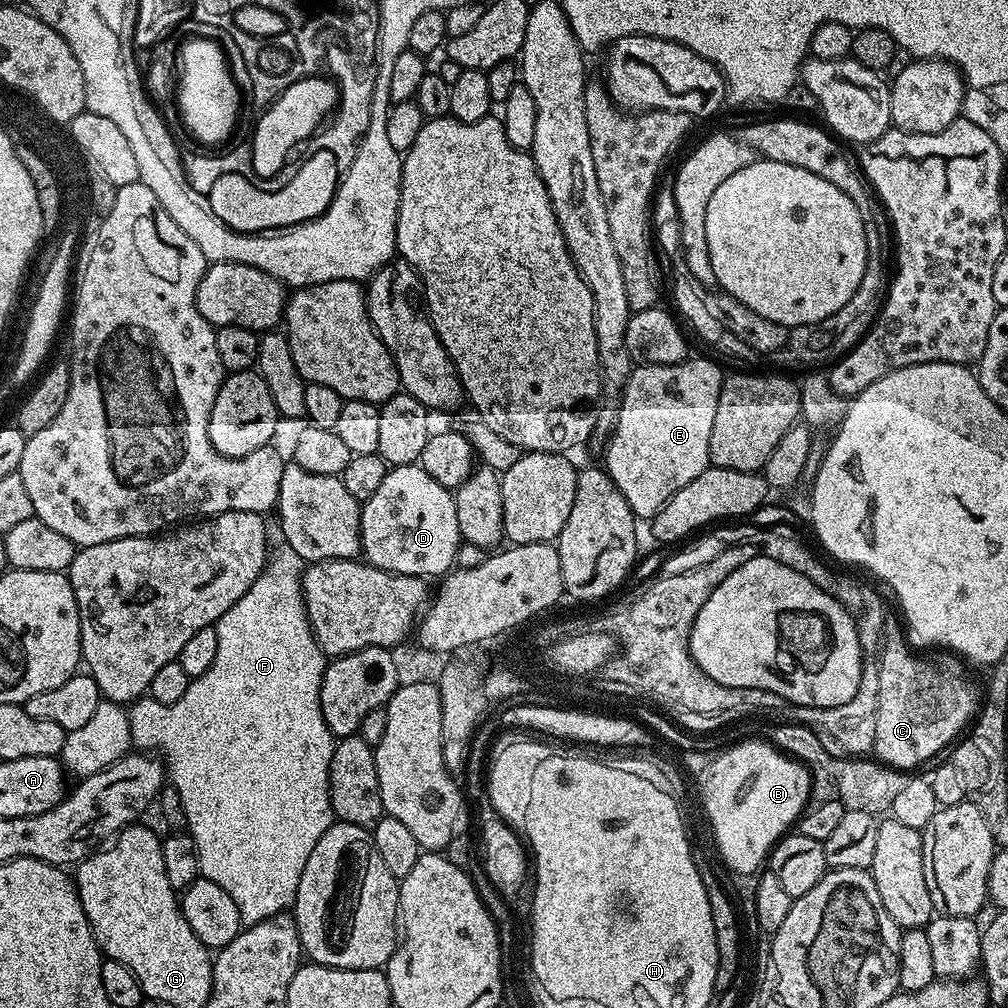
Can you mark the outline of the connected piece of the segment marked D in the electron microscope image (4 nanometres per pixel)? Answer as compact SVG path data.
M419 463L389 467L386 478L382 478L382 486L378 486L377 492L369 500L363 501L360 509L360 546L363 559L376 568L403 576L440 578L453 571L460 543L455 495L434 482L434 478L430 478Z

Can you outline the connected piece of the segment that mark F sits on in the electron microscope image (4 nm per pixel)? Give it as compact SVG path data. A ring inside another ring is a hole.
M281 543L279 547L271 549L268 562L258 574L254 586L250 586L250 590L246 590L246 594L242 594L242 598L238 598L238 602L234 602L234 606L230 606L230 610L226 610L226 614L222 614L222 618L216 621L214 627L218 634L218 654L214 654L210 670L206 670L206 674L201 676L191 677L186 686L186 694L182 694L178 702L156 704L156 712L139 712L136 706L128 708L133 745L140 750L151 750L162 757L167 779L171 787L176 789L180 804L184 807L186 832L196 844L199 875L214 882L214 886L222 886L222 890L226 890L226 894L234 898L234 906L238 906L240 922L244 926L257 924L280 912L288 912L295 905L302 870L306 870L306 862L310 859L314 846L318 846L318 838L322 838L322 834L326 834L326 830L334 822L328 771L330 758L336 749L336 740L326 726L326 718L322 718L320 705L326 657L314 638L304 605L302 580L306 561L298 558L298 554L294 554L288 544Z

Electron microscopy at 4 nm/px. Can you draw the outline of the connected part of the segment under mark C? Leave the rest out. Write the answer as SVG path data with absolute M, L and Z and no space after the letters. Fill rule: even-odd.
M889 614L880 635L878 714L872 752L881 764L899 770L913 770L944 747L947 749L978 712L976 688L968 681L961 657L947 650L936 654L940 656L919 656L915 651L919 652L910 643L901 621Z

